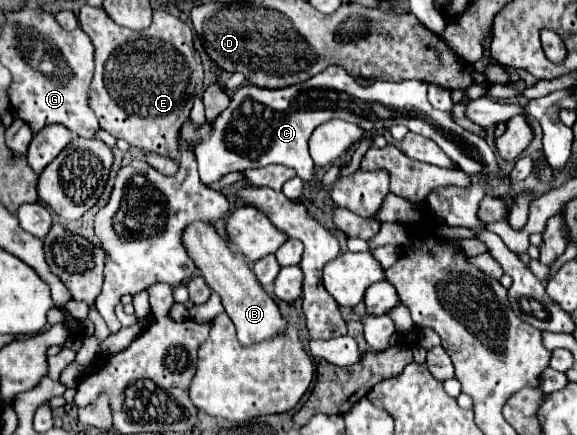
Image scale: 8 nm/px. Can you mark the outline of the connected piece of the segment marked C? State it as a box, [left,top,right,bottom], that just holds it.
[180,66,535,184]

